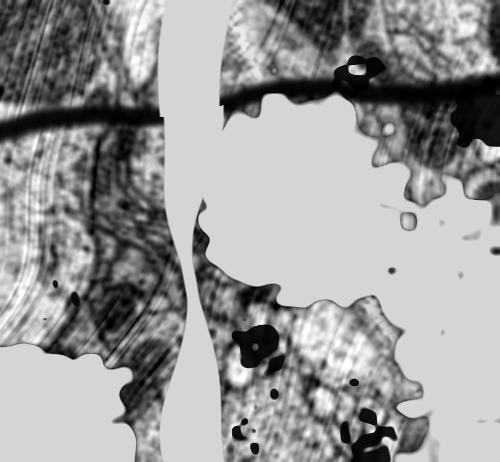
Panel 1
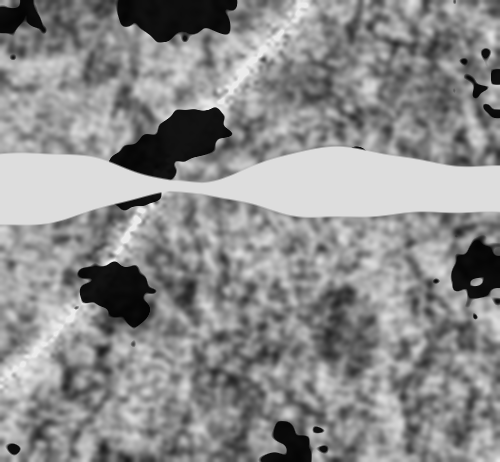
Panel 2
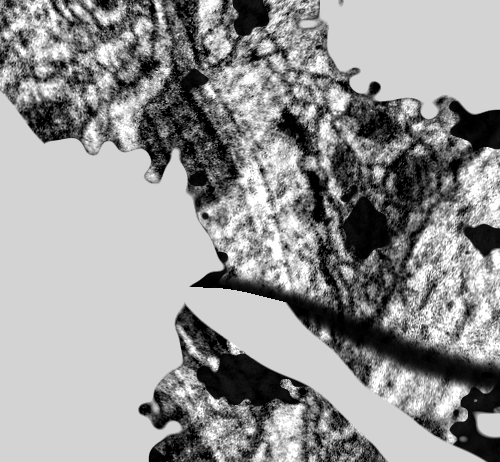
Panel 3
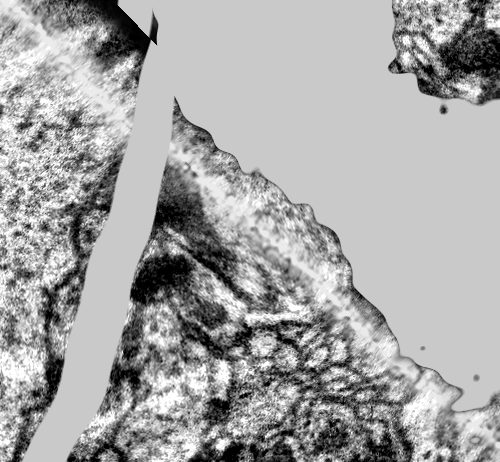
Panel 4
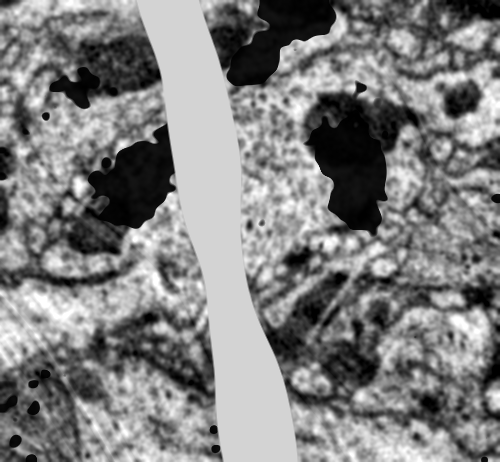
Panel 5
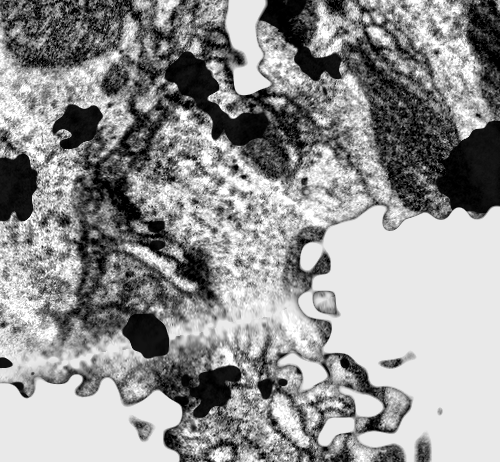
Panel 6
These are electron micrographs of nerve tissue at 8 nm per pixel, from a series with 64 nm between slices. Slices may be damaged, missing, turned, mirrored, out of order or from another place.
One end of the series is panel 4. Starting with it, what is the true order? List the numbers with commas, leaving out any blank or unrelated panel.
4, 2, 5, 3, 1, 6

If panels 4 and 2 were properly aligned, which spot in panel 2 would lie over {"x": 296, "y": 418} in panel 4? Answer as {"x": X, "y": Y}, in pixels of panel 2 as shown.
{"x": 251, "y": 436}

